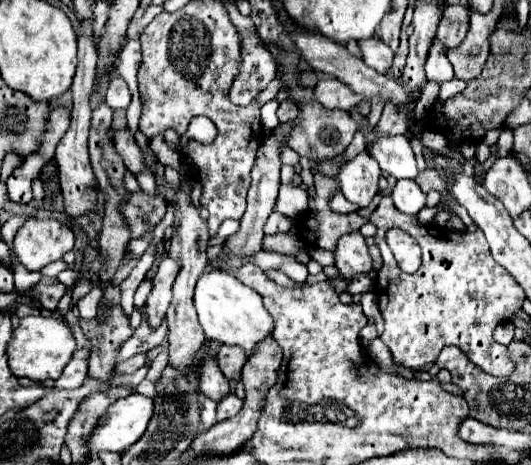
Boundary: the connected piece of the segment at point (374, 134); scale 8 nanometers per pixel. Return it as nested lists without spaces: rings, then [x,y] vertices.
[[[351,110],[351,118],[359,124],[359,130],[365,134],[365,144],[371,156],[379,162],[379,168],[395,178],[415,178],[419,174],[415,164],[415,154],[405,136],[379,134],[377,126],[367,122],[367,116]]]

